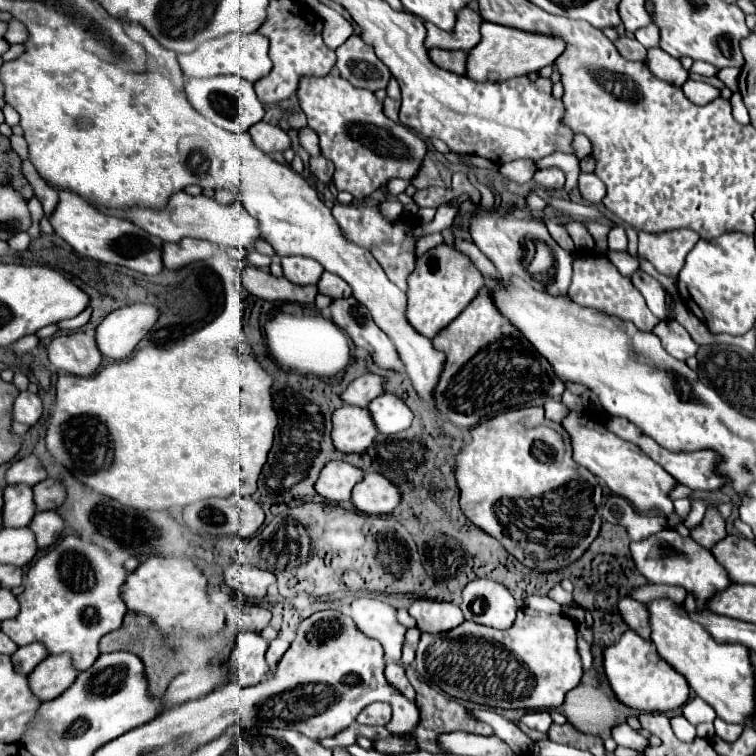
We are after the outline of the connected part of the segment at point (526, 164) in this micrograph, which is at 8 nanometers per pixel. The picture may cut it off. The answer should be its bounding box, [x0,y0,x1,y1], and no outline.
[499,161,535,185]

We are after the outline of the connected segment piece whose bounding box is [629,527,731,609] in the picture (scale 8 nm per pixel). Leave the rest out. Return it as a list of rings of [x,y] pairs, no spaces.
[[[661,529],[653,537],[643,541],[631,541],[629,545],[631,557],[635,567],[651,581],[651,583],[667,583],[667,585],[681,585],[689,593],[697,597],[697,609],[705,609],[705,601],[713,597],[713,593],[723,591],[731,581],[725,569],[715,561],[713,553],[701,545],[697,545],[691,537],[679,535],[675,529]]]

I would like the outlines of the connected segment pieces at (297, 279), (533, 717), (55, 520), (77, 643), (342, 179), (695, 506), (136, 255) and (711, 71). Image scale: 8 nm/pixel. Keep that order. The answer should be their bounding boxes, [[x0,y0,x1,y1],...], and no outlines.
[[283,257,325,285],[521,711,553,733],[29,511,65,549],[1,535,127,671],[297,75,427,201],[683,500,707,530],[47,191,163,275],[691,61,719,77]]

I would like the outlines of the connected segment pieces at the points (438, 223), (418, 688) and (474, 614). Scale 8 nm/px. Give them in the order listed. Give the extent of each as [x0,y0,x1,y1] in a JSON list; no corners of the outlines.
[[417,203,459,237],[407,667,493,753],[459,579,519,629]]

